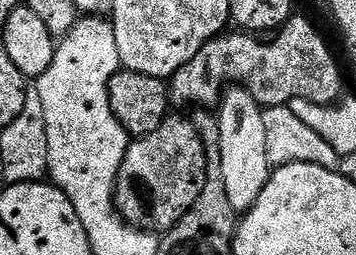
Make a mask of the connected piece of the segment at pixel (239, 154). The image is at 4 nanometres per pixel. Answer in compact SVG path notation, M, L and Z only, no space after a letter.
M233 86L222 95L215 119L219 126L219 154L223 186L227 186L227 199L231 202L234 212L250 212L259 194L263 194L263 186L267 186L271 175L271 165L267 158L264 111L261 105L255 102L255 98L251 98L249 91L240 86Z

